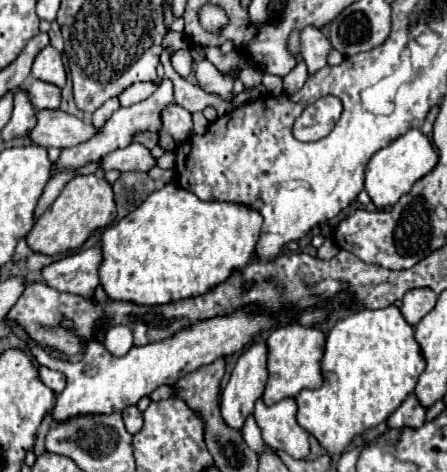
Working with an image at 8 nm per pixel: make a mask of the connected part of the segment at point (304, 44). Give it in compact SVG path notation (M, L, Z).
M308 26L300 34L300 54L308 66L310 74L316 74L320 68L326 66L326 58L332 50L330 40L314 26Z

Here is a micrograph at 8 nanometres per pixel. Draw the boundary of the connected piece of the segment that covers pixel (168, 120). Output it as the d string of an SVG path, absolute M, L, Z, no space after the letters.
M170 104L168 108L164 108L164 112L160 112L160 118L162 130L168 132L176 140L176 144L184 142L192 132L192 114L178 104Z

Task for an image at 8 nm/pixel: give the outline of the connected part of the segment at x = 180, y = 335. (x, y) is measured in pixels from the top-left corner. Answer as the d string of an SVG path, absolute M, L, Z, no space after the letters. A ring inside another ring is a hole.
M232 312L232 316L216 316L216 320L200 320L200 324L192 324L192 328L182 328L180 332L176 332L176 336L144 346L132 346L130 352L122 358L112 356L102 342L92 340L88 342L84 358L76 364L52 358L30 340L28 346L38 364L60 370L68 378L66 388L56 396L56 404L50 412L52 420L56 424L62 424L76 416L122 412L124 408L138 404L142 396L152 394L158 386L174 384L182 376L206 364L212 364L216 358L226 358L242 352L254 342L260 332L274 326L278 326L278 320L268 320L268 316L244 316L244 312Z

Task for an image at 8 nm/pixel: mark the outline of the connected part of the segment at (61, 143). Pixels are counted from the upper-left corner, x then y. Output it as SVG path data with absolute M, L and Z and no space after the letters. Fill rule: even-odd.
M40 110L38 124L30 132L30 138L44 148L72 148L84 140L90 140L96 132L98 130L90 122L62 110Z

